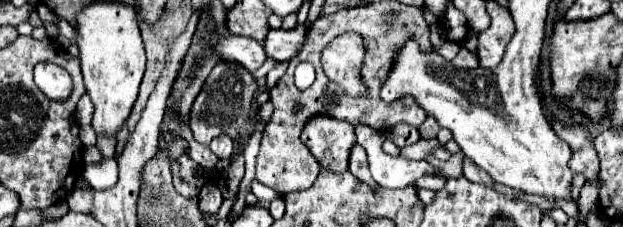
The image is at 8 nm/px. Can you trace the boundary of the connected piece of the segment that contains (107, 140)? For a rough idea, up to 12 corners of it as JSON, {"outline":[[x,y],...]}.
{"outline":[[117,137],[99,138],[104,158],[112,158],[116,152]]}

